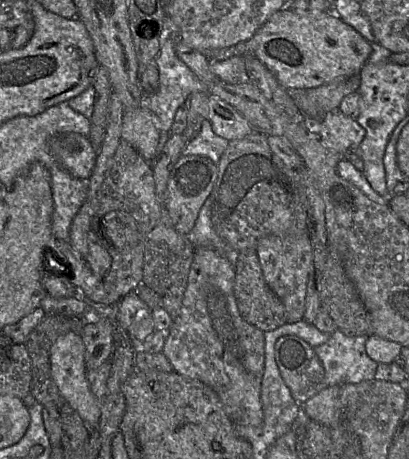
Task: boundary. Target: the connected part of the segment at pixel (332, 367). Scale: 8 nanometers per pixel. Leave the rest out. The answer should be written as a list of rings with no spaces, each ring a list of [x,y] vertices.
[[[336,329],[325,343],[313,347],[324,368],[327,386],[374,378],[378,363],[366,353],[367,337],[348,336]]]

